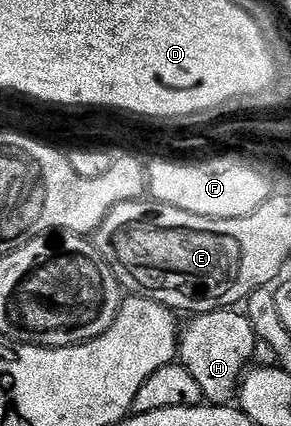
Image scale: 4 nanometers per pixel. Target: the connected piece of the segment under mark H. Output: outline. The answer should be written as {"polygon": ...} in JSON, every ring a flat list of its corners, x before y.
{"polygon":[[239,309,210,311,204,315,195,313,188,319,191,320,179,332,178,362,189,369,189,373,193,373,208,404,216,407,234,404,255,358,255,347,260,341,253,325]]}

